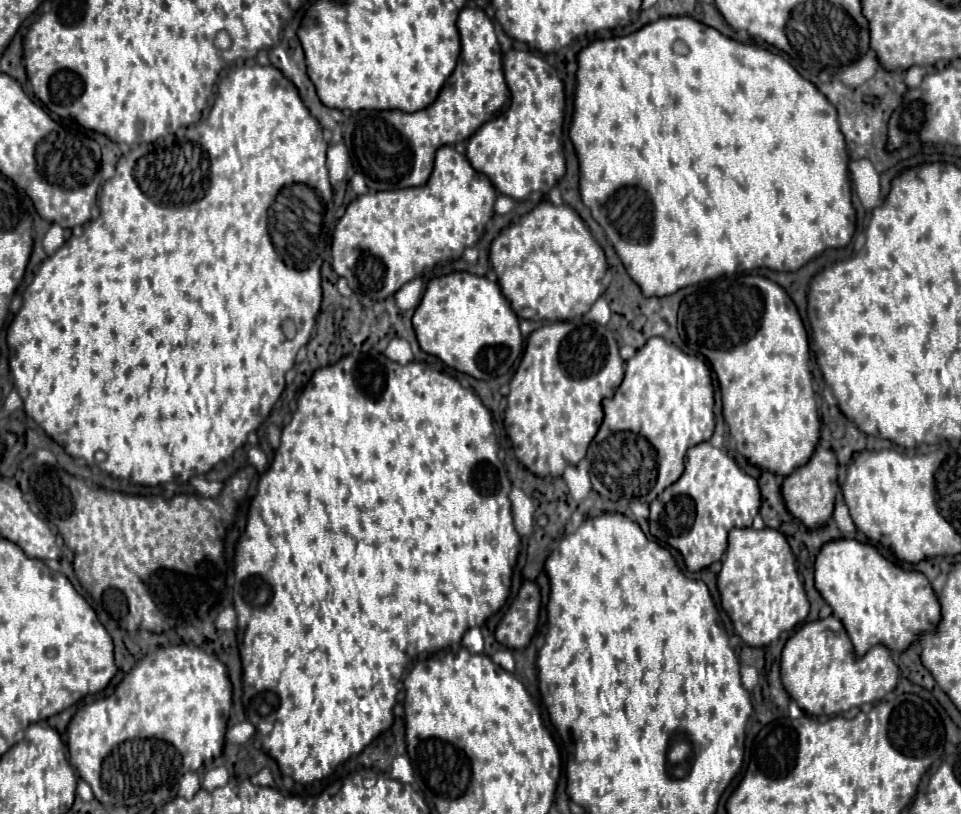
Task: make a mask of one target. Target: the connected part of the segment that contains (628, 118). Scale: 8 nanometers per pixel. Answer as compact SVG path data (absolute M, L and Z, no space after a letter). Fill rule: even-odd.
M688 16L660 18L642 30L608 40L594 40L578 54L574 118L570 126L570 140L580 162L580 194L590 208L594 220L602 226L606 238L612 242L630 278L640 286L644 296L670 296L686 286L714 280L726 274L746 274L756 268L770 268L776 272L796 272L828 248L844 248L856 232L856 210L852 206L850 186L850 156L846 140L840 130L836 108L818 88L804 80L780 54L750 44L740 44L722 36L718 30L700 24ZM684 42L688 54L676 54L674 44Z

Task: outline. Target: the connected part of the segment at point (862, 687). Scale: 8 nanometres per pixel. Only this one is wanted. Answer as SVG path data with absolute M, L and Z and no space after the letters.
M836 616L804 624L784 646L780 676L786 692L798 706L814 716L832 716L854 706L874 704L896 688L900 670L884 646L868 650L862 658L854 654L852 642Z

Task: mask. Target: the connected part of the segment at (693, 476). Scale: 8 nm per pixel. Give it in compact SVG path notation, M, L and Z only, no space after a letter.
M702 442L688 448L686 470L680 476L680 480L650 504L652 518L648 518L648 522L650 522L650 534L658 542L676 548L682 554L686 568L690 572L700 572L708 568L712 562L718 562L722 558L728 546L728 532L732 528L750 528L758 510L760 510L760 490L756 480L746 472L742 472L736 460L726 454L726 450L714 448L710 442Z

